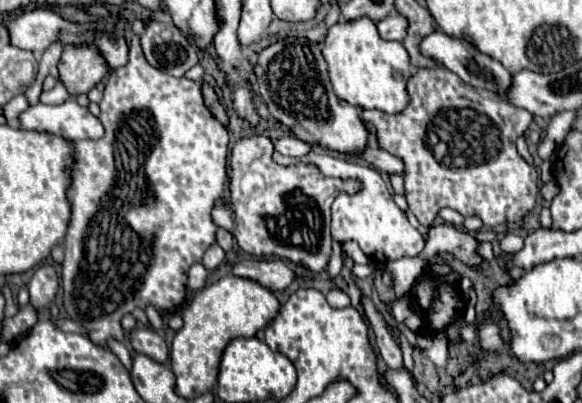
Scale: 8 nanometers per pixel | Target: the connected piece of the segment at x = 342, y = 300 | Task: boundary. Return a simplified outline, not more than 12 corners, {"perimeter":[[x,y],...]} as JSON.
{"perimeter":[[337,288],[326,295],[331,307],[350,305],[349,296]]}

